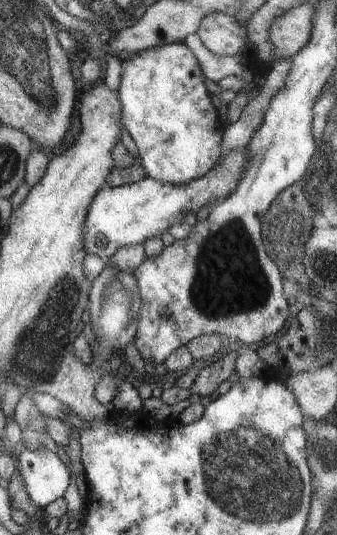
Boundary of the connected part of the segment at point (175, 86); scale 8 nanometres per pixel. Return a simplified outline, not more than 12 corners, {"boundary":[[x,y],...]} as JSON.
{"boundary":[[190,47],[122,61],[146,175],[204,176],[225,128]]}

